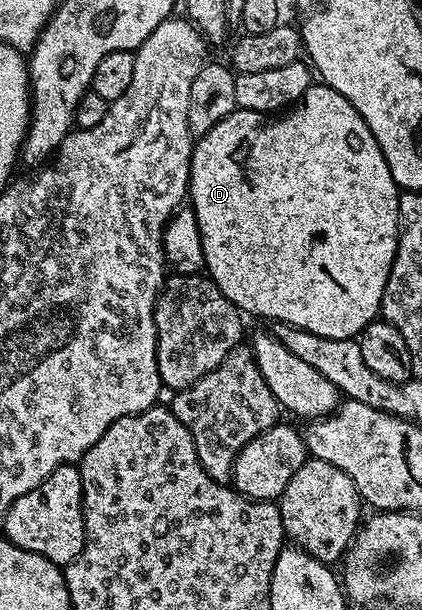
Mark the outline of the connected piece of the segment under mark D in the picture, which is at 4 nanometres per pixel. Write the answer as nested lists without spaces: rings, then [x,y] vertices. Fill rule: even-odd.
[[[321,82],[311,83],[310,89],[300,97],[297,104],[277,118],[271,118],[265,112],[238,108],[228,114],[228,118],[216,122],[216,126],[212,126],[208,134],[197,137],[190,153],[188,204],[194,209],[196,222],[200,226],[206,259],[205,271],[210,279],[223,292],[224,298],[228,298],[247,317],[263,316],[269,322],[291,324],[300,330],[320,334],[320,338],[349,340],[357,337],[379,315],[384,286],[388,282],[388,274],[392,270],[392,262],[398,249],[399,195],[400,189],[392,178],[392,170],[388,170],[388,162],[372,130],[368,130],[364,118],[360,118],[360,114],[352,106],[352,102],[344,98],[344,94],[336,94],[336,90]]]

